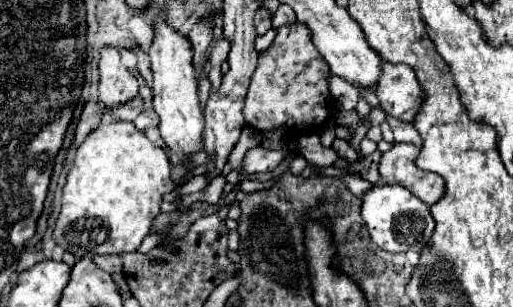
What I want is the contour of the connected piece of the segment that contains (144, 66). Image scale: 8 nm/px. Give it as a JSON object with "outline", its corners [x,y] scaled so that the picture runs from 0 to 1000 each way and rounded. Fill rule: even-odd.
{"outline":[[[257,156],[257,169],[269,182],[269,208],[265,208],[265,221],[273,228],[277,254],[292,267],[292,195],[288,195],[288,176],[285,176],[277,156]]]}

